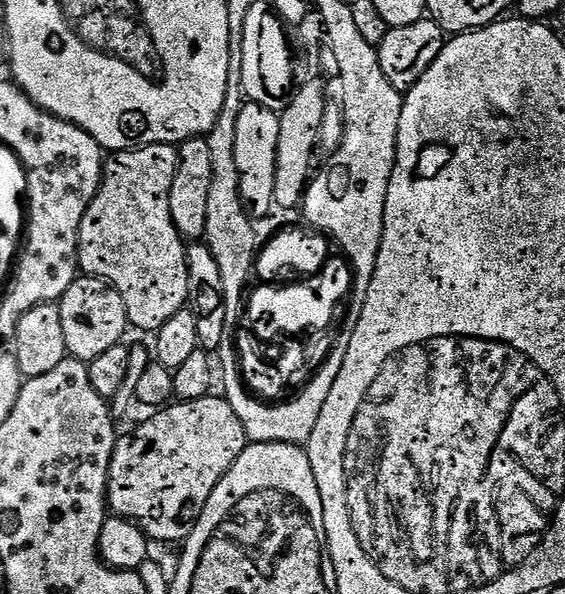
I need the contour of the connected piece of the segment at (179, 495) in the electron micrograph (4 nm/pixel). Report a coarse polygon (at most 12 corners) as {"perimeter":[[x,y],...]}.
{"perimeter":[[223,396],[177,401],[108,473],[113,515],[192,535],[250,439]]}

